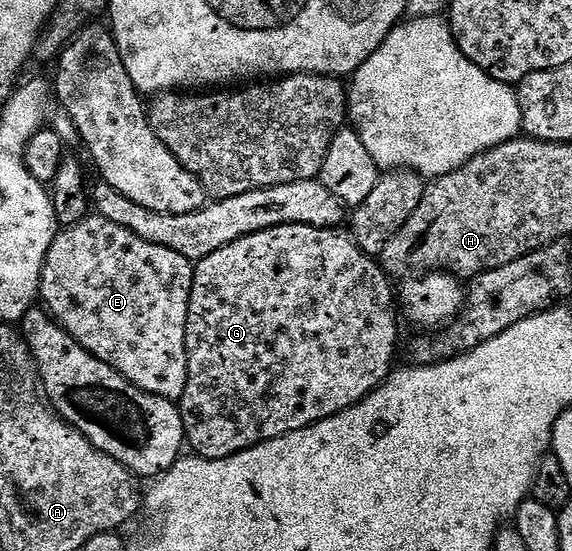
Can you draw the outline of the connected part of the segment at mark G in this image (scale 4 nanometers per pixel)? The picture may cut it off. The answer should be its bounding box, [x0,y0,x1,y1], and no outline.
[186,226,399,458]

